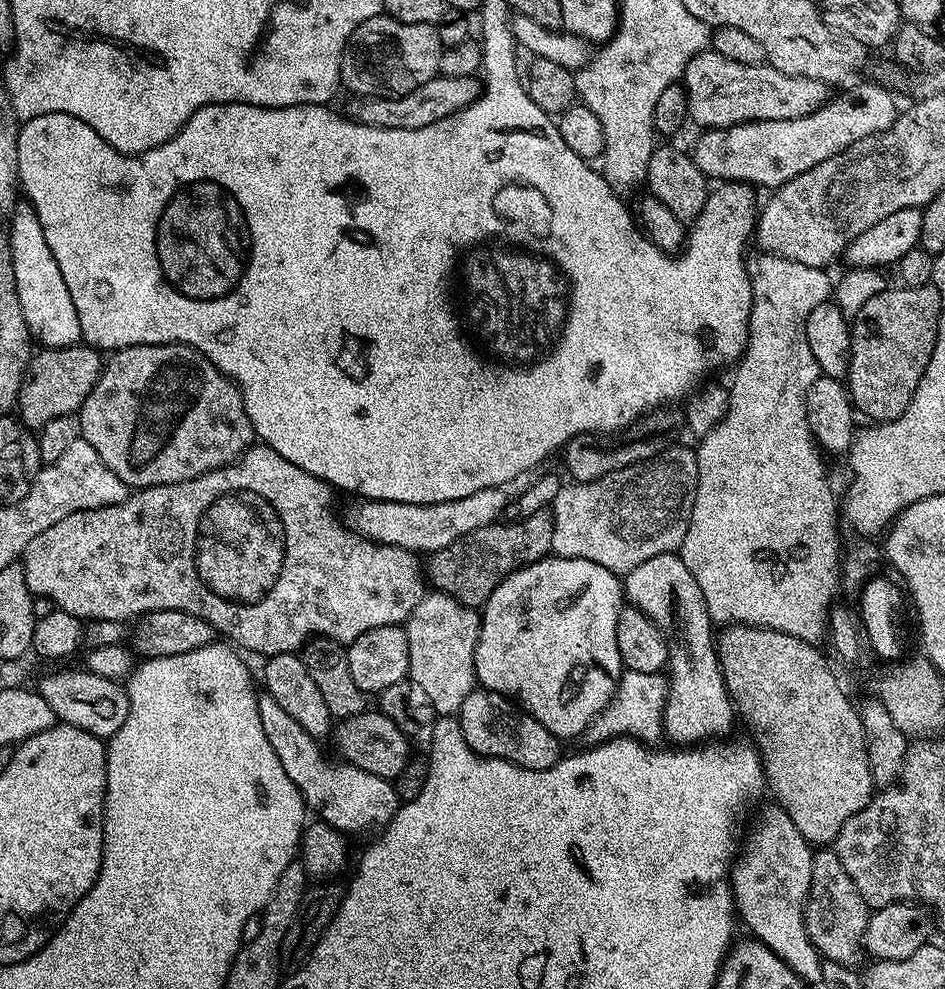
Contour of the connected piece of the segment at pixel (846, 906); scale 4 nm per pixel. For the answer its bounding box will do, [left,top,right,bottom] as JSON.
[804,846,870,966]

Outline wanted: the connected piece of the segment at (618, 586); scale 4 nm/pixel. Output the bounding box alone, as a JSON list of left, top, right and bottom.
[476,554,625,742]

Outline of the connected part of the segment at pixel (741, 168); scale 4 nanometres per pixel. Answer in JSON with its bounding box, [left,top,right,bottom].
[690,83,898,190]

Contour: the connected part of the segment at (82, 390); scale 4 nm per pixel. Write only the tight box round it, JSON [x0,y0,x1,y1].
[20,342,102,418]

